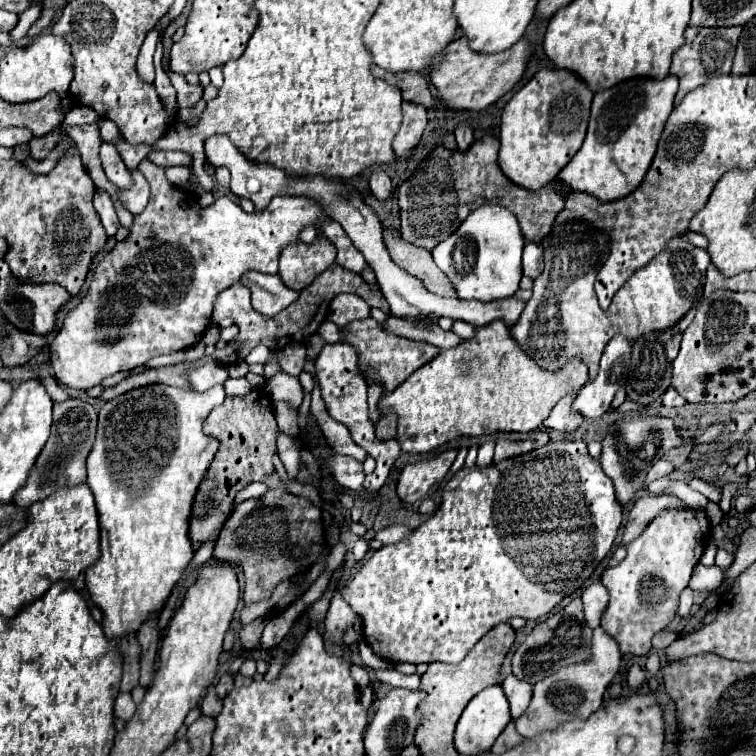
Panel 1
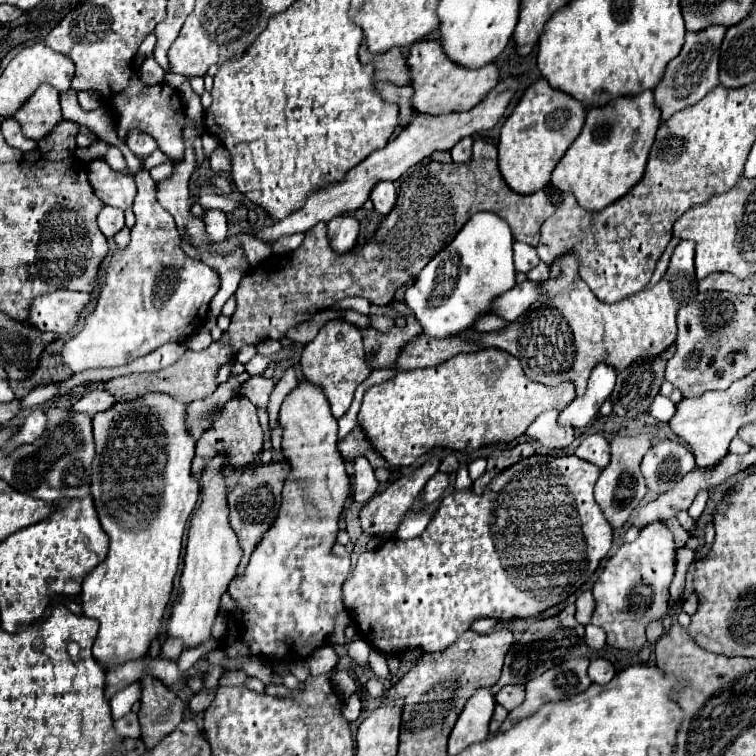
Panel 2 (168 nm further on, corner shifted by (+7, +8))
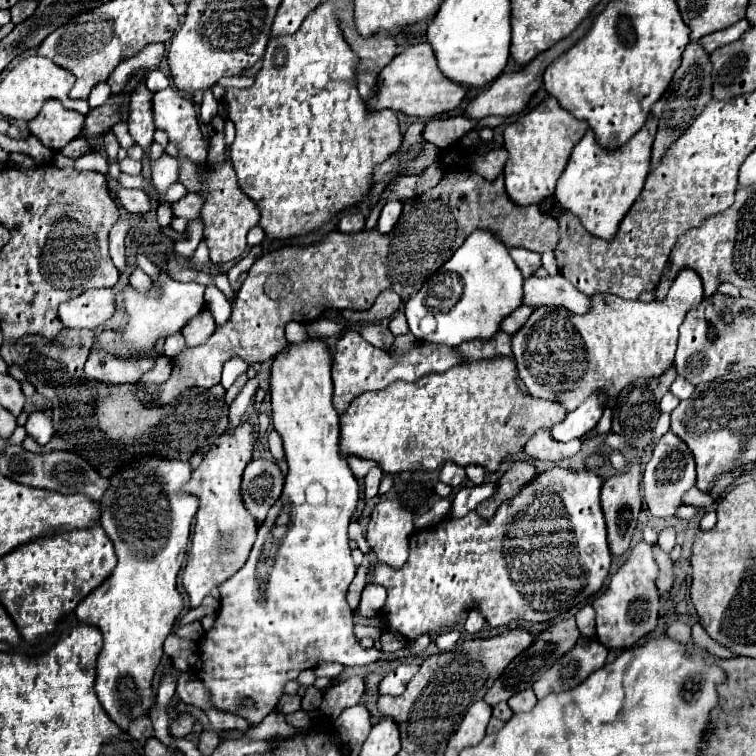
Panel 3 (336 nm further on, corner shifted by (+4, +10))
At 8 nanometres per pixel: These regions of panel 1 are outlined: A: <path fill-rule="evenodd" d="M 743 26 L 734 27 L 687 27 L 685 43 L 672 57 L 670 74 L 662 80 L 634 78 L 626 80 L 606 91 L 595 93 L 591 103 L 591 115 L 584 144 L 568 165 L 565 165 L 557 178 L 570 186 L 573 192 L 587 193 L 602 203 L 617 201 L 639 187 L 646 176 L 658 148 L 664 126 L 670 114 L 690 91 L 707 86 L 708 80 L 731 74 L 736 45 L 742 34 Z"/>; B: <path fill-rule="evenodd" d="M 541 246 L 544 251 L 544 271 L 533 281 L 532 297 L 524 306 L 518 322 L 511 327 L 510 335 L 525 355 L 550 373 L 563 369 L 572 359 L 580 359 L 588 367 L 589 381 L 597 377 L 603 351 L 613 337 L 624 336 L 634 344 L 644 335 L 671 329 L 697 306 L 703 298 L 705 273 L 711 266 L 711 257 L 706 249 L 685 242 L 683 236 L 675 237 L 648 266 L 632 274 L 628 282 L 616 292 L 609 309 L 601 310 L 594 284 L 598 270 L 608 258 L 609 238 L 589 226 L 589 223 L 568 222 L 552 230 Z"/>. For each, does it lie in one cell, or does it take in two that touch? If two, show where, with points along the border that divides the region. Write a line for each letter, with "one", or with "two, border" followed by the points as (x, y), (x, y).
A: two, border (670, 74), (678, 80), (678, 88), (674, 95), (675, 104)
B: one

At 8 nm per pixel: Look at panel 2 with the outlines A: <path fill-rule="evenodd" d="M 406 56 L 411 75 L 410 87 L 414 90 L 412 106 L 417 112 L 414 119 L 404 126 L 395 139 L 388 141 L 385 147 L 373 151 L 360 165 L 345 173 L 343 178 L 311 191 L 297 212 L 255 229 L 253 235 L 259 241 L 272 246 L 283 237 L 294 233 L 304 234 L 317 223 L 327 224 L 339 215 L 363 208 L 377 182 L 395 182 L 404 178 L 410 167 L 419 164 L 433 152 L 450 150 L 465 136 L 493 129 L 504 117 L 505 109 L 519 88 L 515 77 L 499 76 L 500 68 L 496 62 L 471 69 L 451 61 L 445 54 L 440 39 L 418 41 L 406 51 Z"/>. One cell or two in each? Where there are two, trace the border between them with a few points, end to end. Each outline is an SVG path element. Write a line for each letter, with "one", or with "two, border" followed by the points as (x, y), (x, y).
A: two, border (501, 78), (484, 97), (465, 111), (433, 115), (417, 113)

